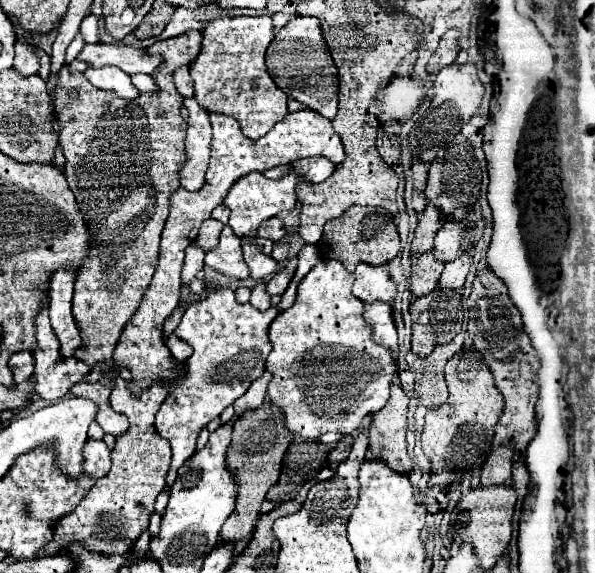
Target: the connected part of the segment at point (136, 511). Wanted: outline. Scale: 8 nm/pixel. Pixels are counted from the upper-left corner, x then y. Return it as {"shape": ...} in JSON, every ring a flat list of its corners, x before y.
{"shape":[[121,377,117,379,109,399,111,407,129,419,129,429,117,437,111,451,111,471,91,487,75,511,53,523,53,539,37,551,37,557,65,553,73,543,99,555,123,555,135,545,141,533,149,527,149,519,155,513,155,499,165,489,165,475,171,465,169,441,155,431,155,413,169,397,169,391,169,383,155,381,141,393,131,393,125,381]]}

